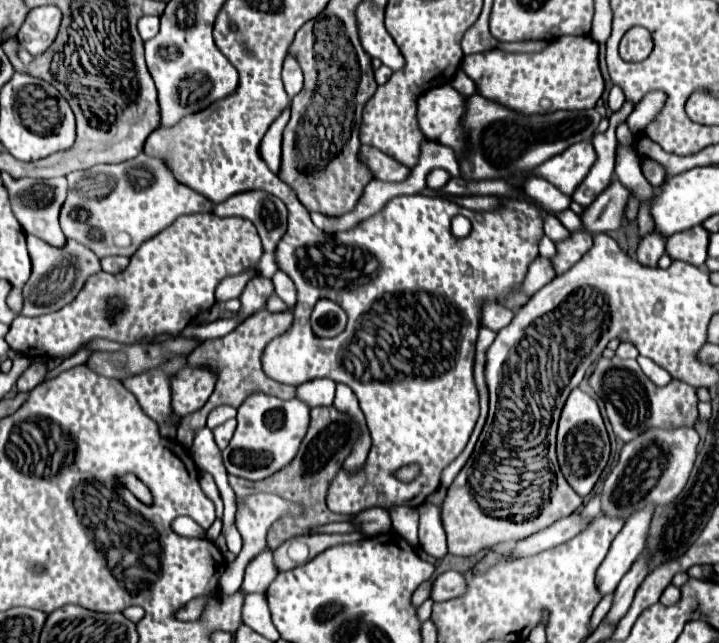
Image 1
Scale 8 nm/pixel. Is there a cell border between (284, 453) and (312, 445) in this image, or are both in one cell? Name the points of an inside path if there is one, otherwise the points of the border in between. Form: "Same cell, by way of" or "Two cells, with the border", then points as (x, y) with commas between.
Two cells, with the border (256, 481), (264, 480), (293, 463), (309, 429), (312, 409)

